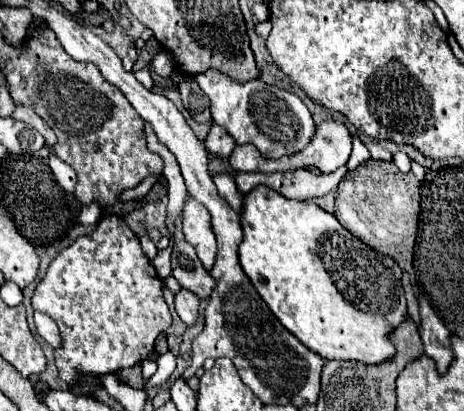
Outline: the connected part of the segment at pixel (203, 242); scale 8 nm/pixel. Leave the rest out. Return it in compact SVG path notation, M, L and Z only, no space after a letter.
M187 201L183 209L183 233L195 247L205 269L211 269L217 255L217 241L211 227L211 215L199 201Z

